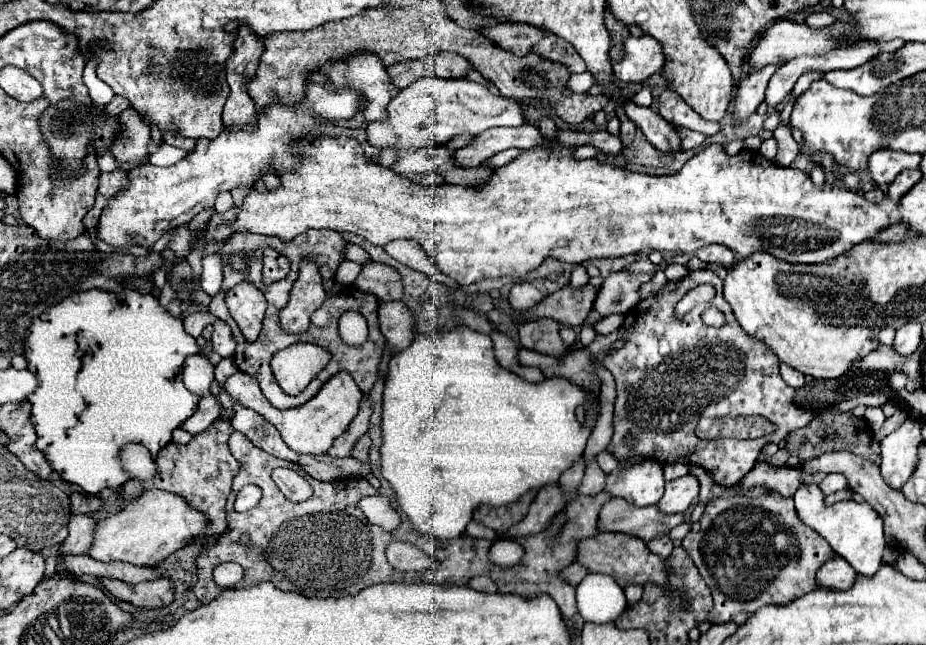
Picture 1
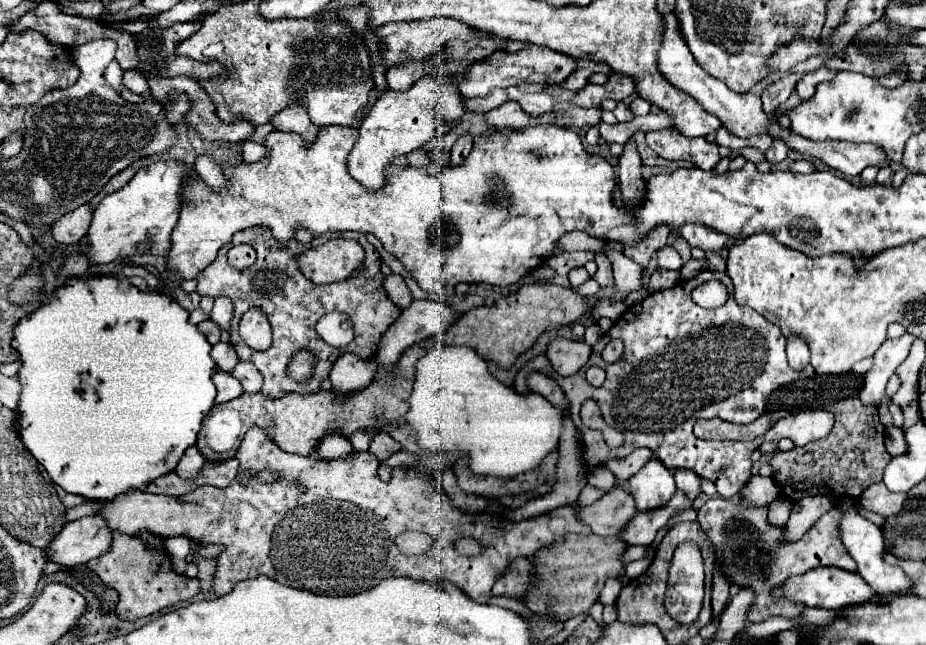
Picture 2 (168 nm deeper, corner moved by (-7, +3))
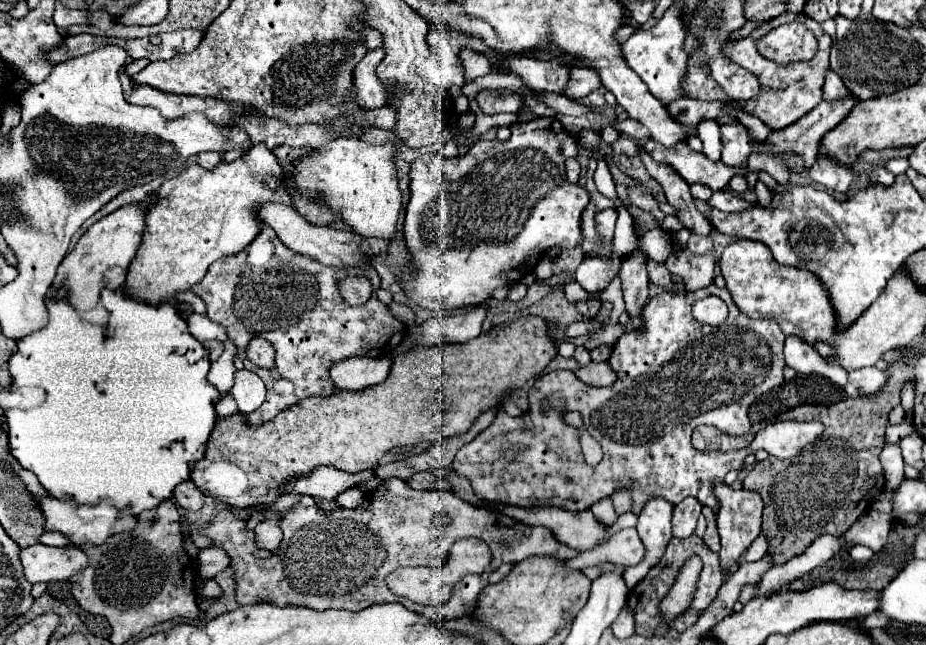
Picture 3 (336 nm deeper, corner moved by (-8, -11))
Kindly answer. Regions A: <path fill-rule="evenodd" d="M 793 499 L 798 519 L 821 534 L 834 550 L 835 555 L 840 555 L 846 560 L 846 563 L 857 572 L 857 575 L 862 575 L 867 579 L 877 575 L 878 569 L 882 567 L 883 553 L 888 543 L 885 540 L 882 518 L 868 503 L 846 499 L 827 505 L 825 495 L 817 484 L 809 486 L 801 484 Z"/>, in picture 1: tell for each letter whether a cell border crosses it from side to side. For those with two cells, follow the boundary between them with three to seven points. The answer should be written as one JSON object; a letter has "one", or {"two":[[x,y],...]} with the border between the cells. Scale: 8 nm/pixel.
{"A":"one"}

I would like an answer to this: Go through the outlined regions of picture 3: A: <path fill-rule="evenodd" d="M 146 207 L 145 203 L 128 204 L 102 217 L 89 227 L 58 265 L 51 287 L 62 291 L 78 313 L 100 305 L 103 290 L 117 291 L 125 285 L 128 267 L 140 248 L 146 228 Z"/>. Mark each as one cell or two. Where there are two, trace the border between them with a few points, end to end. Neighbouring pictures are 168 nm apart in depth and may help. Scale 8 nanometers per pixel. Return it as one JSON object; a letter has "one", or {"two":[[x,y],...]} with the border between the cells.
{"A":"one"}

